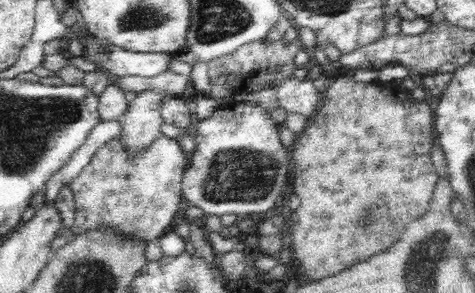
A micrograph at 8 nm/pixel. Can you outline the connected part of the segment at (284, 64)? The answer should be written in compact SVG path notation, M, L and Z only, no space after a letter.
M264 39L251 41L239 46L233 53L221 55L217 59L208 62L209 78L213 84L223 84L229 86L233 95L243 93L254 93L264 87L273 86L277 89L284 79L291 78L297 69L294 64L294 55L303 47L301 40L295 39L293 43L284 45L284 40L266 43Z

